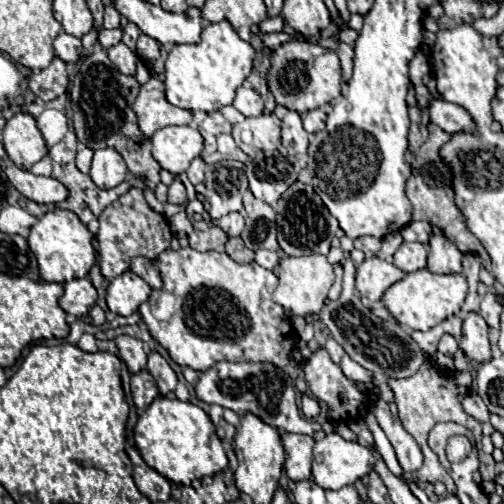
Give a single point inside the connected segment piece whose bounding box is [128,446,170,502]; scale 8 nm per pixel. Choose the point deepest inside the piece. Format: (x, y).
(155, 486)

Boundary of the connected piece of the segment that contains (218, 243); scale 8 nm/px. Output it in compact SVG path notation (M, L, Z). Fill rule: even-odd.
M210 226L208 230L196 230L190 236L189 246L196 250L224 250L228 236L222 228Z

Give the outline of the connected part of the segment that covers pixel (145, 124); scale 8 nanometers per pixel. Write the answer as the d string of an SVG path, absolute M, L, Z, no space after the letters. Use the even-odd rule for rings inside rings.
M154 76L142 86L142 90L134 102L134 112L138 116L140 130L148 138L164 126L190 124L192 122L192 112L178 108L178 106L172 106L166 100L164 82L154 78Z

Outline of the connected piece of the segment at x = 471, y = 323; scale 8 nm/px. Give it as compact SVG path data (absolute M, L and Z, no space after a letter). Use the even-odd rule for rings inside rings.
M470 312L464 318L464 328L462 328L462 338L460 338L460 348L464 354L474 360L474 362L484 362L492 358L492 346L488 340L488 324L484 318L476 312Z

